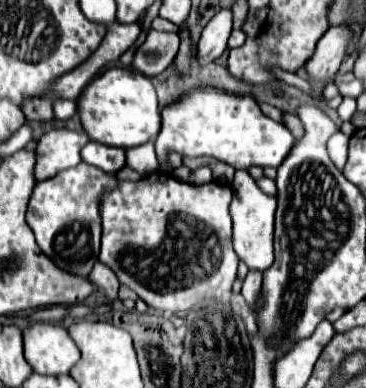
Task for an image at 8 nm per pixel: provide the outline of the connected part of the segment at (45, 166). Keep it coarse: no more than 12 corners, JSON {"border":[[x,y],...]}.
{"border":[[50,130],[38,140],[36,180],[82,162],[84,132]]}

